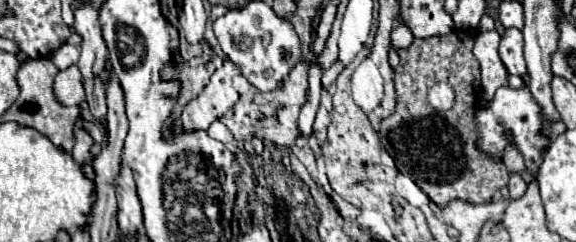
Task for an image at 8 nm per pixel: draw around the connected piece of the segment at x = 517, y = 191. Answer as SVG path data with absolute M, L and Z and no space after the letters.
M510 174L508 192L510 192L510 200L518 200L518 198L522 198L526 194L526 182L522 180L522 176Z

